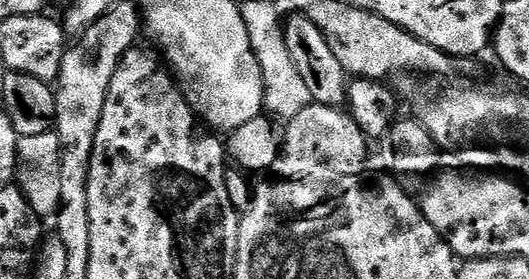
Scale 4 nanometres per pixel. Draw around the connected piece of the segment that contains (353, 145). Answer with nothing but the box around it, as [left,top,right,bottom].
[273,102,369,180]

